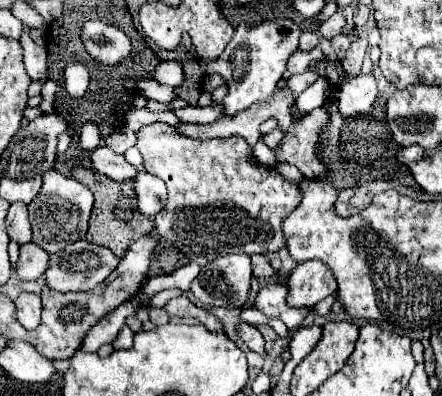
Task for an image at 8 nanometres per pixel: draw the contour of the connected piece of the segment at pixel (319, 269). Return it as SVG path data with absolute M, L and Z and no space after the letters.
M303 261L289 275L289 305L313 307L337 291L337 281L329 265L321 261Z

